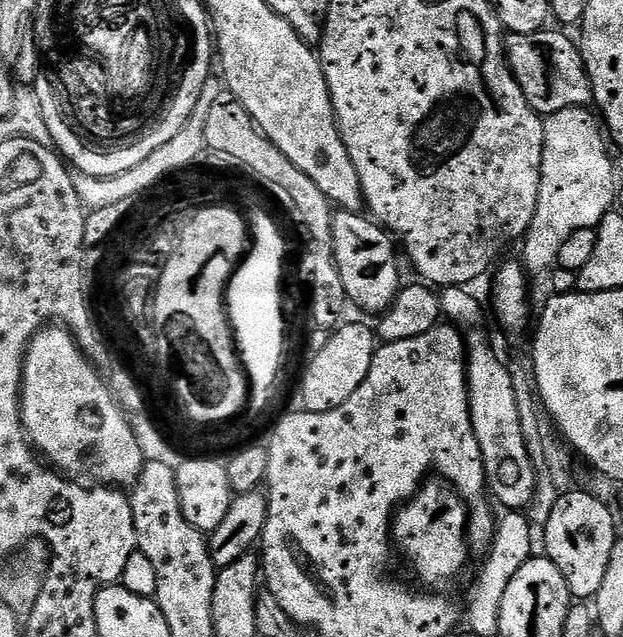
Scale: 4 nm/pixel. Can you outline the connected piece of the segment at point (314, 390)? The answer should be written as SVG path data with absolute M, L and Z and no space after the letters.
M346 322L331 331L324 350L309 357L310 365L302 376L301 407L308 412L323 412L340 406L340 402L348 402L360 390L360 382L368 378L368 366L372 366L375 351L376 332L371 325L369 328L366 324Z

